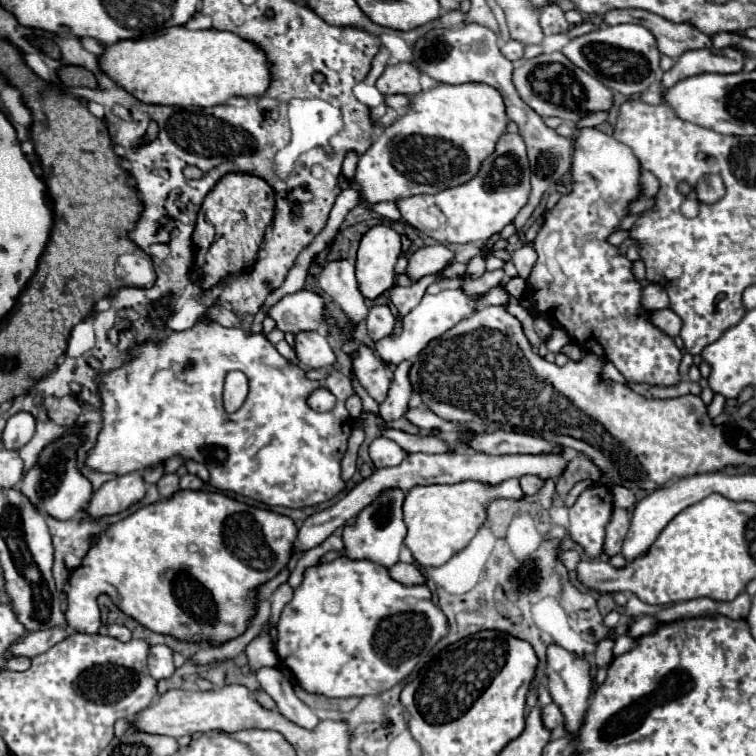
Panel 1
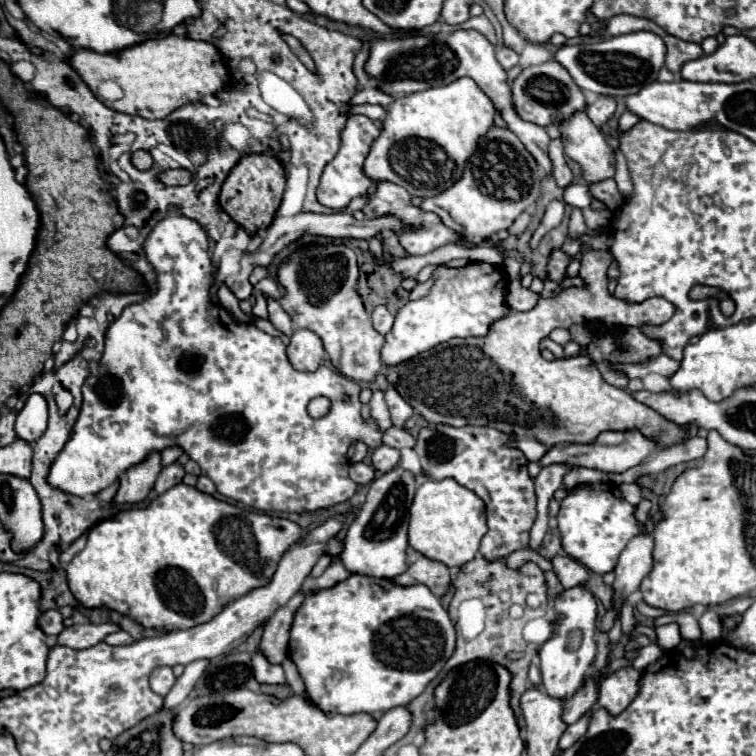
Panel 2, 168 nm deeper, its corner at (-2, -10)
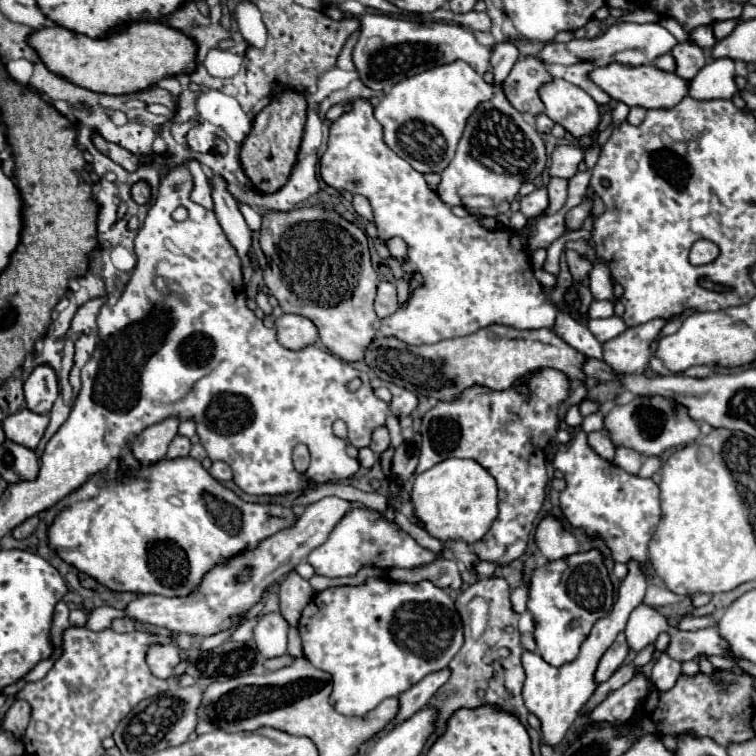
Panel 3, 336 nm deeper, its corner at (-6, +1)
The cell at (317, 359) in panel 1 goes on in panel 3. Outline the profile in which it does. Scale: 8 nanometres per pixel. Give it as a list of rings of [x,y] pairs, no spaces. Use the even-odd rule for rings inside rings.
[[[283,313],[281,317],[275,319],[275,331],[277,331],[277,341],[293,351],[317,343],[319,339],[315,325],[311,325],[307,317],[295,317],[289,313]]]

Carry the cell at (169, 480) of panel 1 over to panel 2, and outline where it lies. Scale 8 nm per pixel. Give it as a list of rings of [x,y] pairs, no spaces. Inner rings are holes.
[[[177,462],[171,464],[171,466],[167,466],[167,468],[163,468],[161,474],[159,474],[159,478],[157,478],[157,482],[155,482],[155,492],[157,494],[167,492],[169,488],[181,484],[183,476],[185,476],[185,468],[181,464],[177,464]]]

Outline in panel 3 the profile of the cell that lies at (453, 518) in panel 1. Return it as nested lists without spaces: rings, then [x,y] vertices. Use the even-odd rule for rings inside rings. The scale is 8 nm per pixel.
[[[445,459],[431,469],[419,473],[413,481],[411,503],[415,515],[425,523],[429,535],[439,541],[461,539],[469,545],[479,541],[491,525],[487,525],[497,509],[497,485],[487,469],[475,459]]]

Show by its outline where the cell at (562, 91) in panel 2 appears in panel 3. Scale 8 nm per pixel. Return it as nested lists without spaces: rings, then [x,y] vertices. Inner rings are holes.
[[[527,57],[515,63],[509,77],[503,81],[503,91],[517,111],[537,117],[545,111],[537,91],[547,81],[551,81],[551,75],[545,71],[545,65],[537,57]]]

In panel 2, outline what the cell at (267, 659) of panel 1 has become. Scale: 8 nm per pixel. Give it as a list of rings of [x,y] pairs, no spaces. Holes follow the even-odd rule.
[[[301,592],[295,594],[263,626],[263,636],[261,636],[257,650],[263,652],[263,656],[267,656],[267,660],[271,660],[271,664],[281,664],[287,656],[289,628],[293,622],[293,614],[299,608],[299,604],[303,602],[303,598],[305,598],[305,594],[301,594]]]

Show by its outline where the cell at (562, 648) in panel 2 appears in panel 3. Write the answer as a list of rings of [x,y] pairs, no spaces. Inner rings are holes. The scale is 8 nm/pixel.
[[[599,549],[581,551],[559,561],[547,561],[543,567],[533,569],[529,579],[527,609],[535,619],[537,653],[555,667],[573,661],[595,621],[605,617],[609,613],[607,607],[613,607],[613,603],[615,589]],[[589,605],[595,609],[589,609]]]

